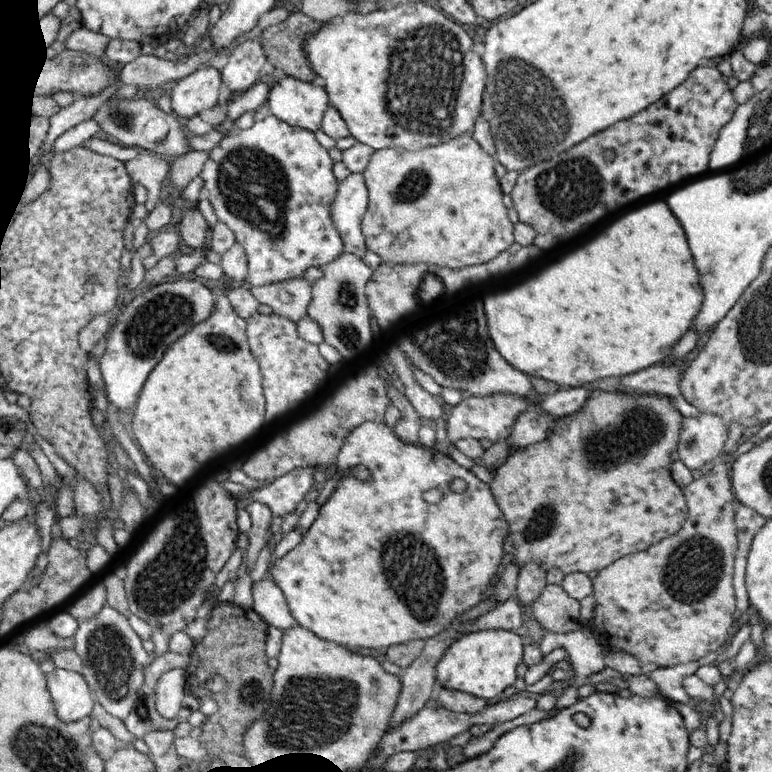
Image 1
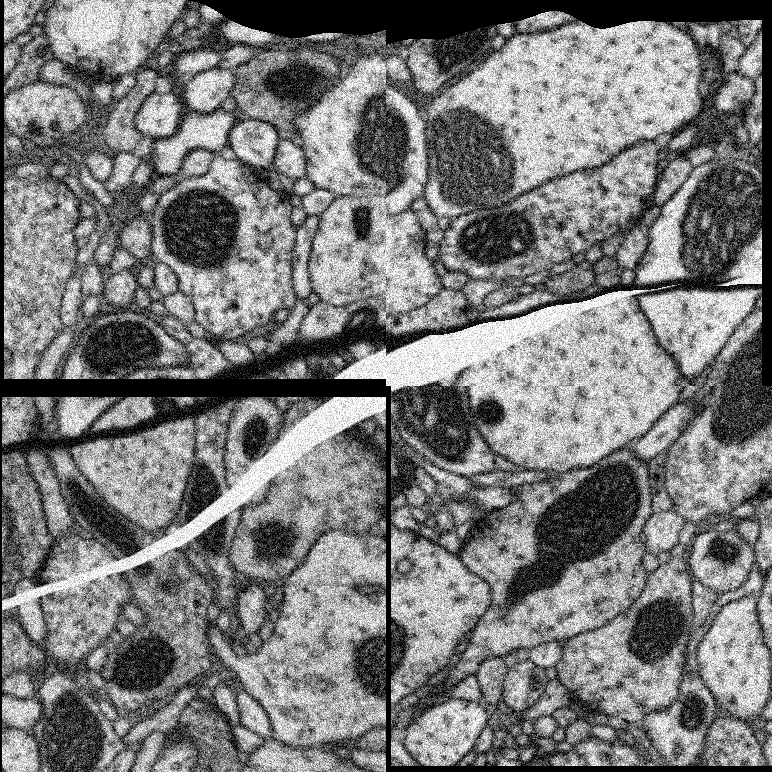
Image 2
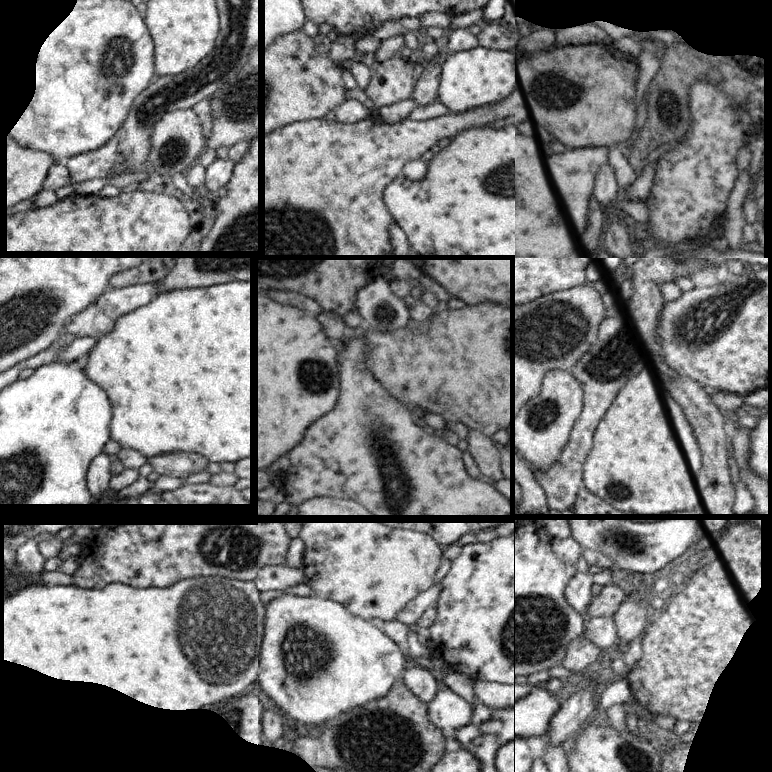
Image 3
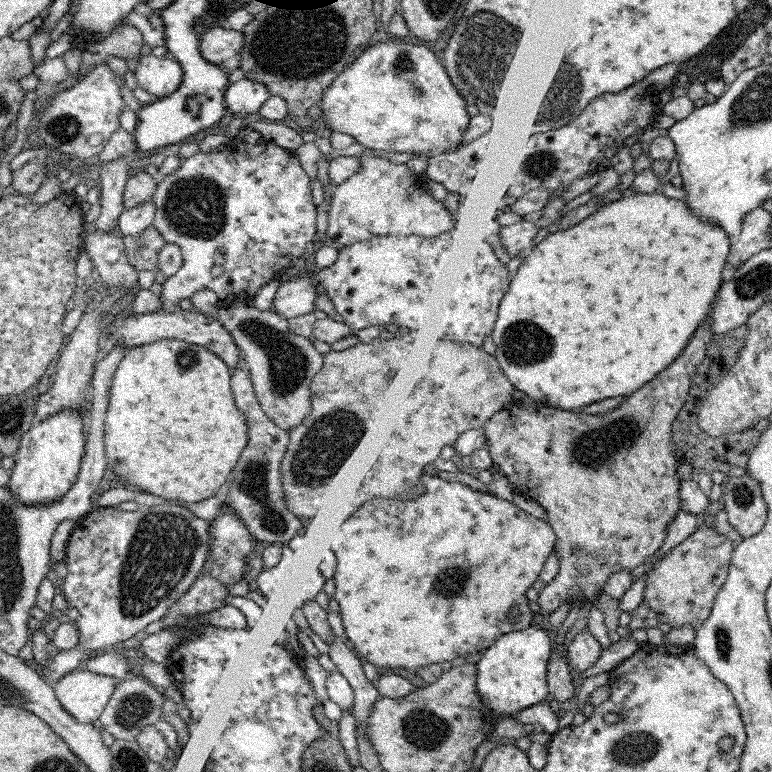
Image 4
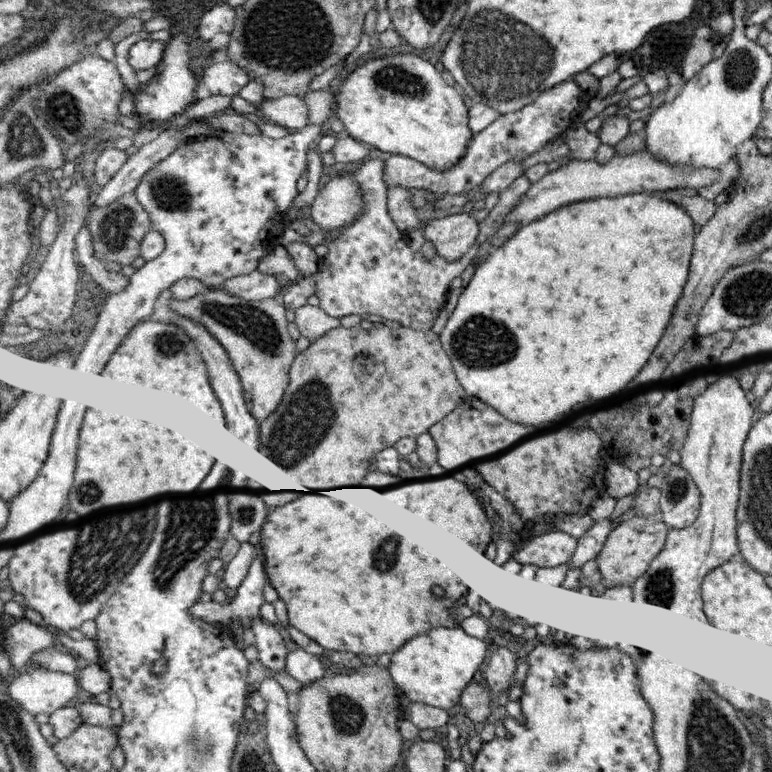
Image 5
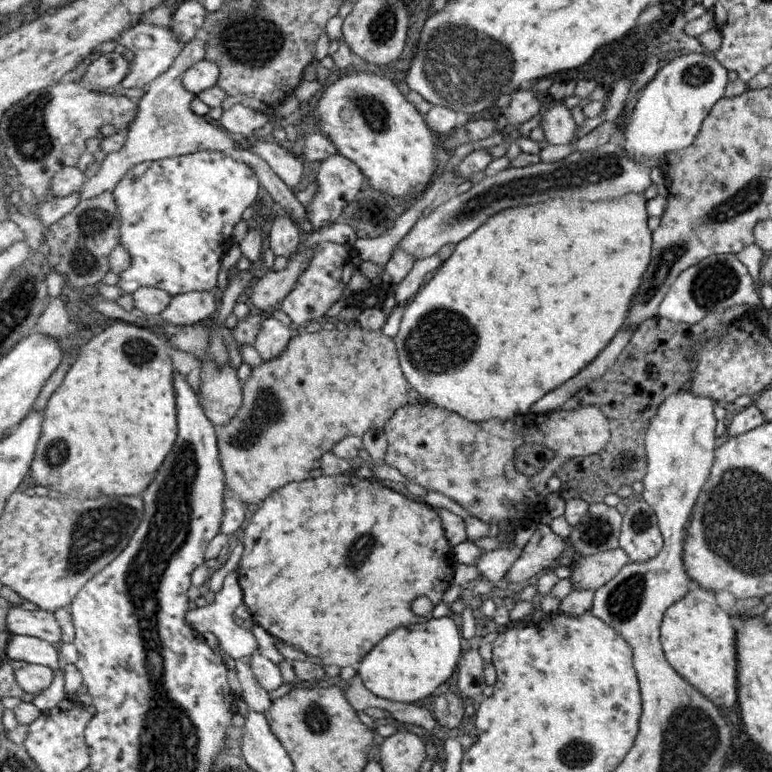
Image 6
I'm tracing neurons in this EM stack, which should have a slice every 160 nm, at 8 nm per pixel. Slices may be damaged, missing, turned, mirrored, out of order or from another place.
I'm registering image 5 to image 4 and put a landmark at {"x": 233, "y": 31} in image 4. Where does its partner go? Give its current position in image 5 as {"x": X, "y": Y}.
{"x": 214, "y": 16}

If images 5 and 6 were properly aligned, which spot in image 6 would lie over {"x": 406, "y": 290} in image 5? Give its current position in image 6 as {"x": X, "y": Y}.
{"x": 363, "y": 294}

